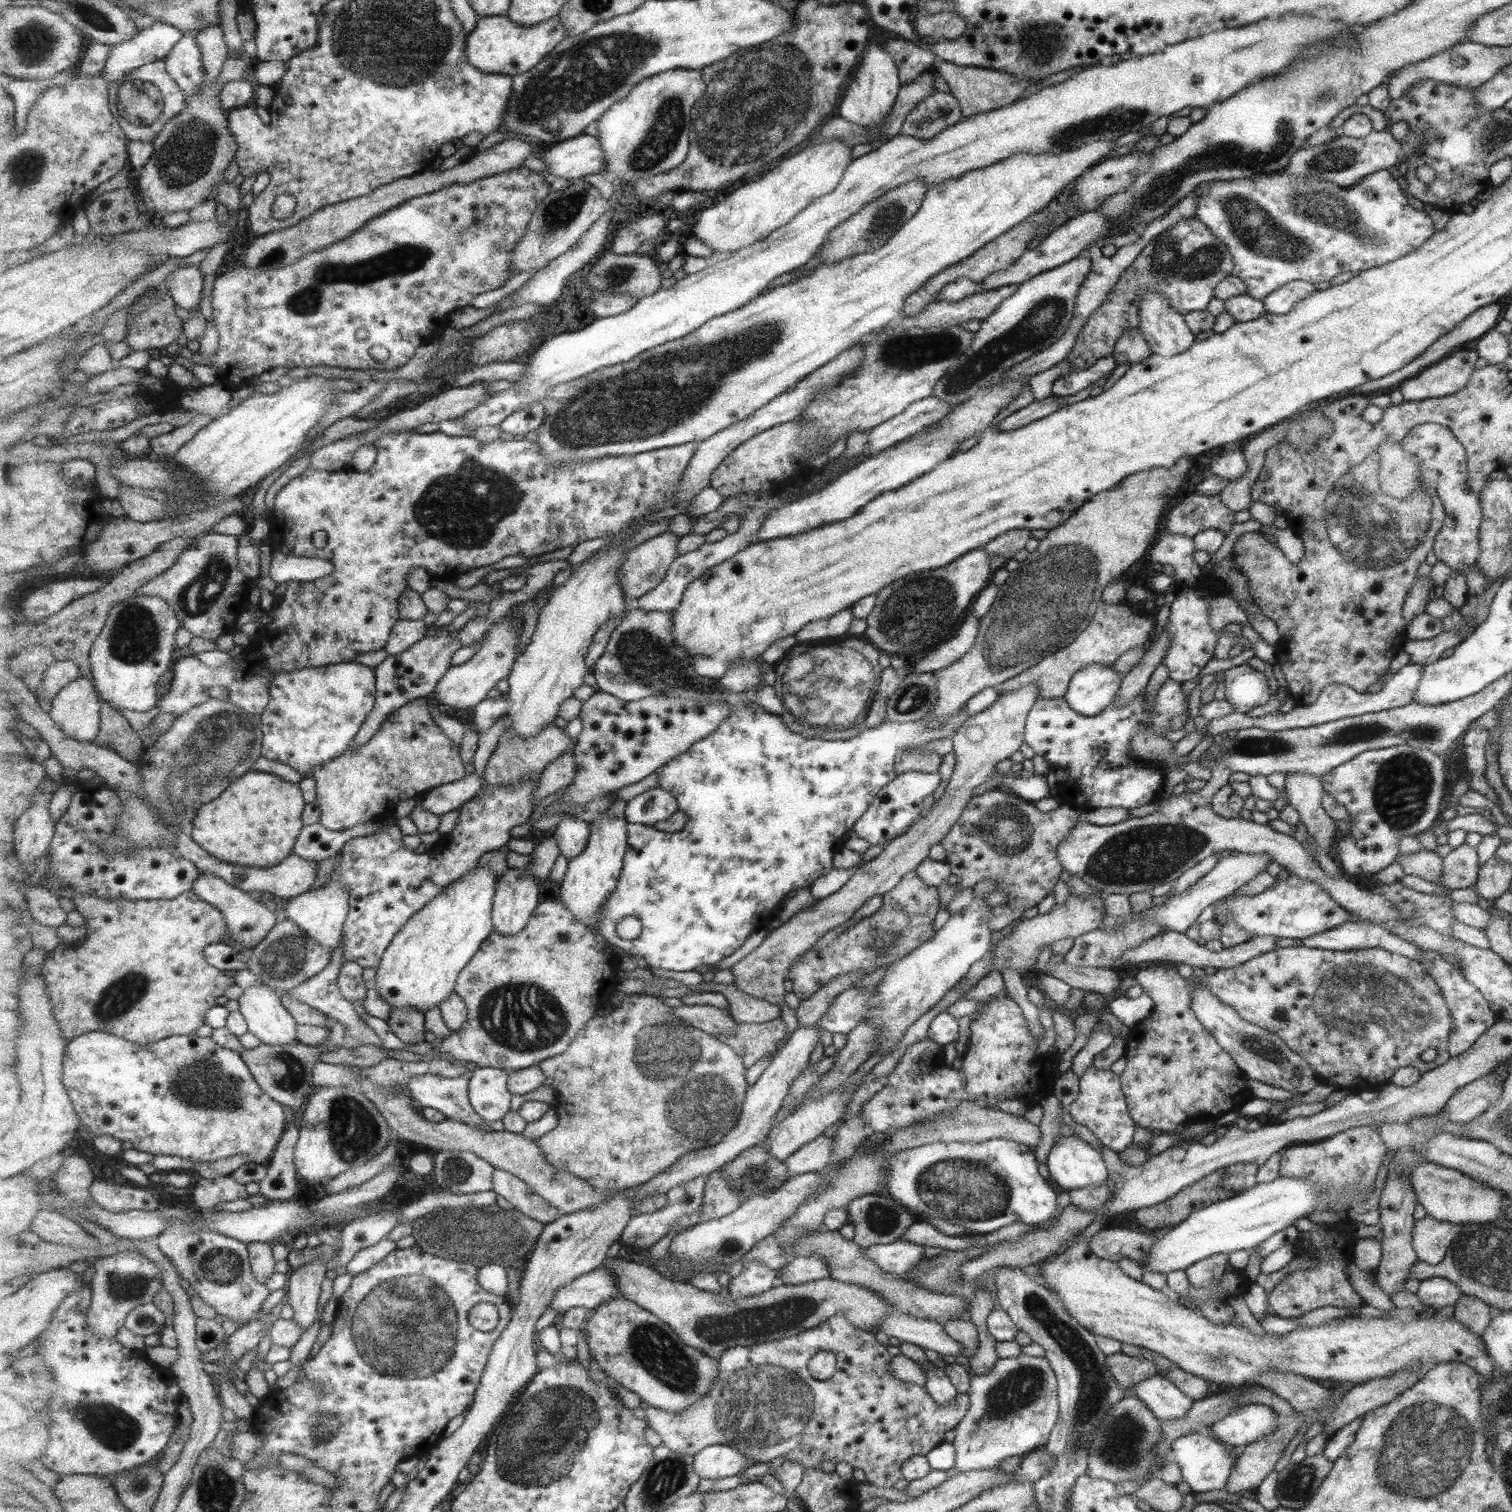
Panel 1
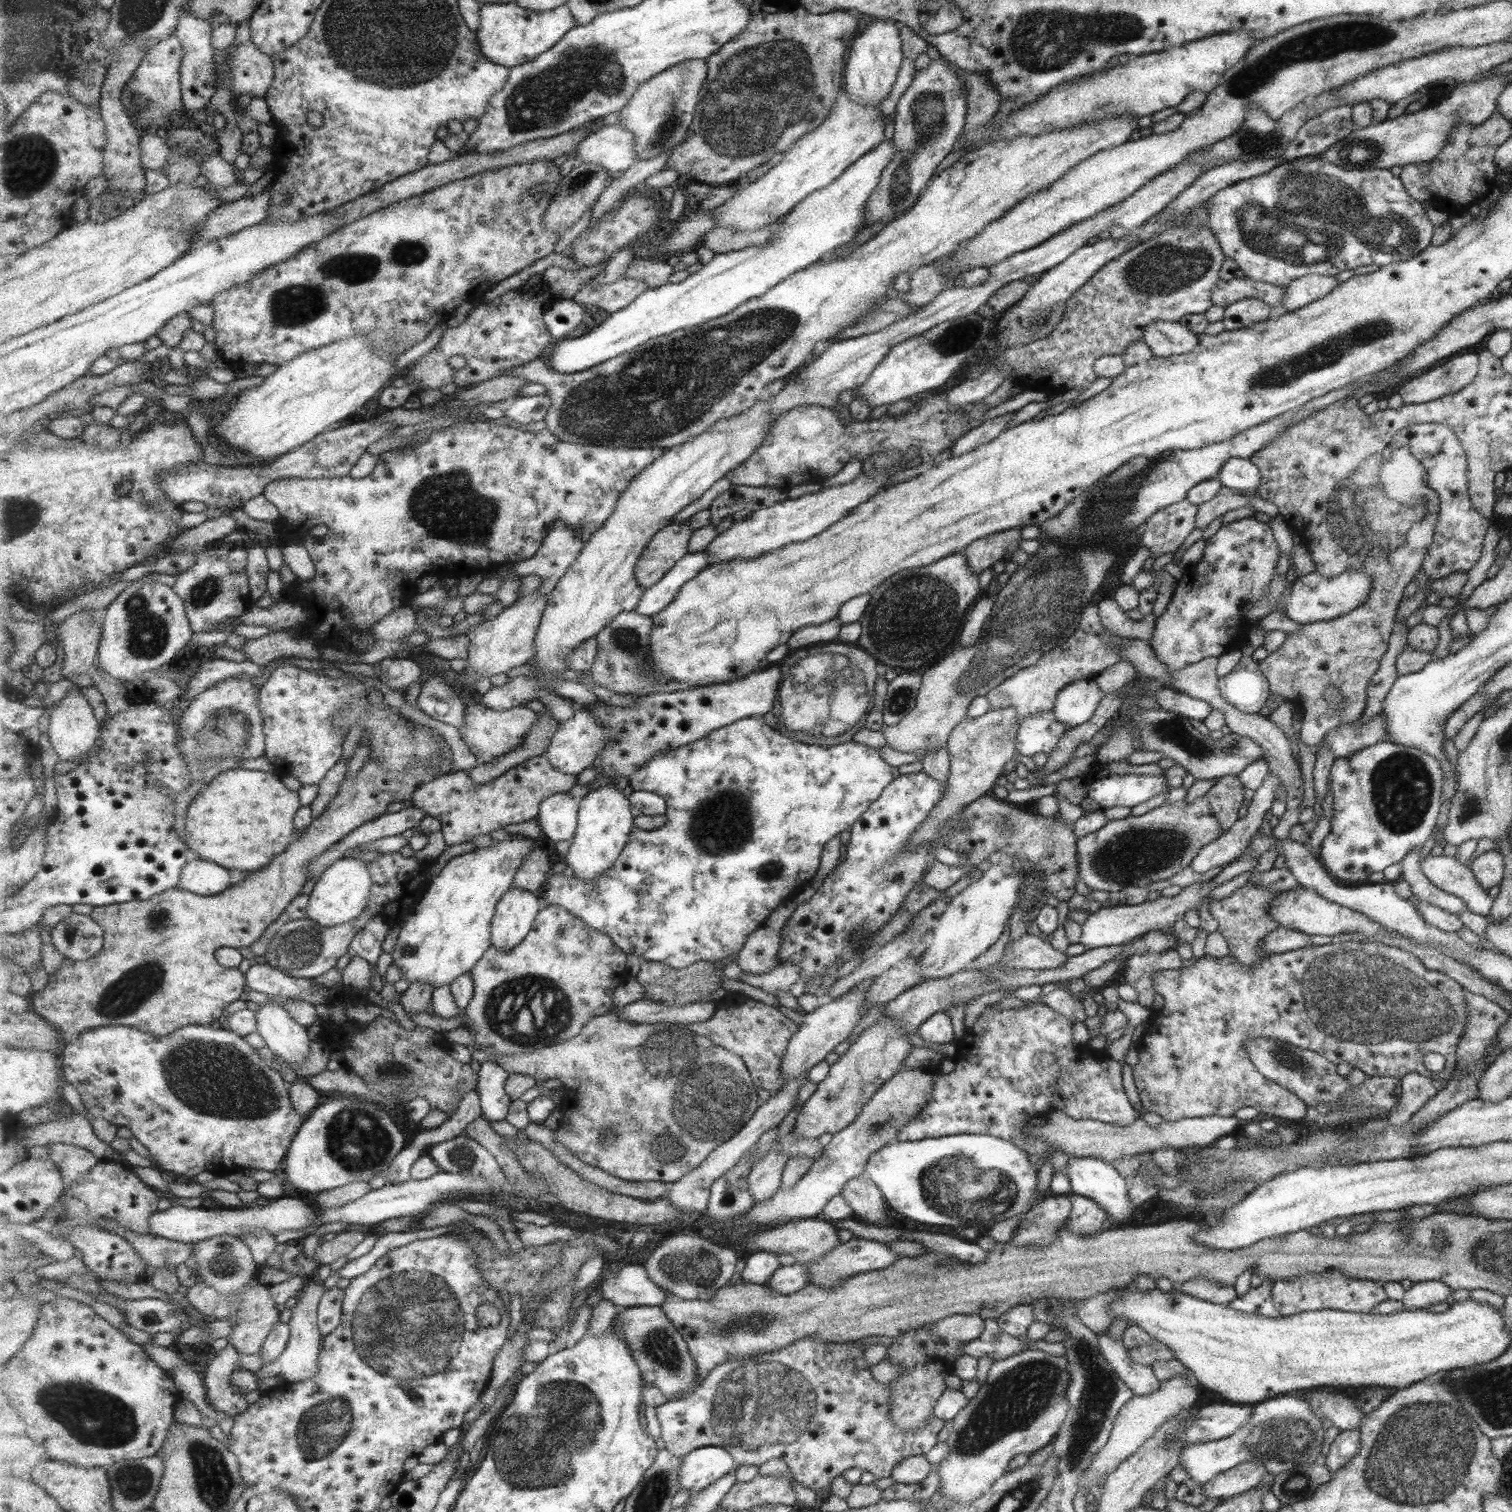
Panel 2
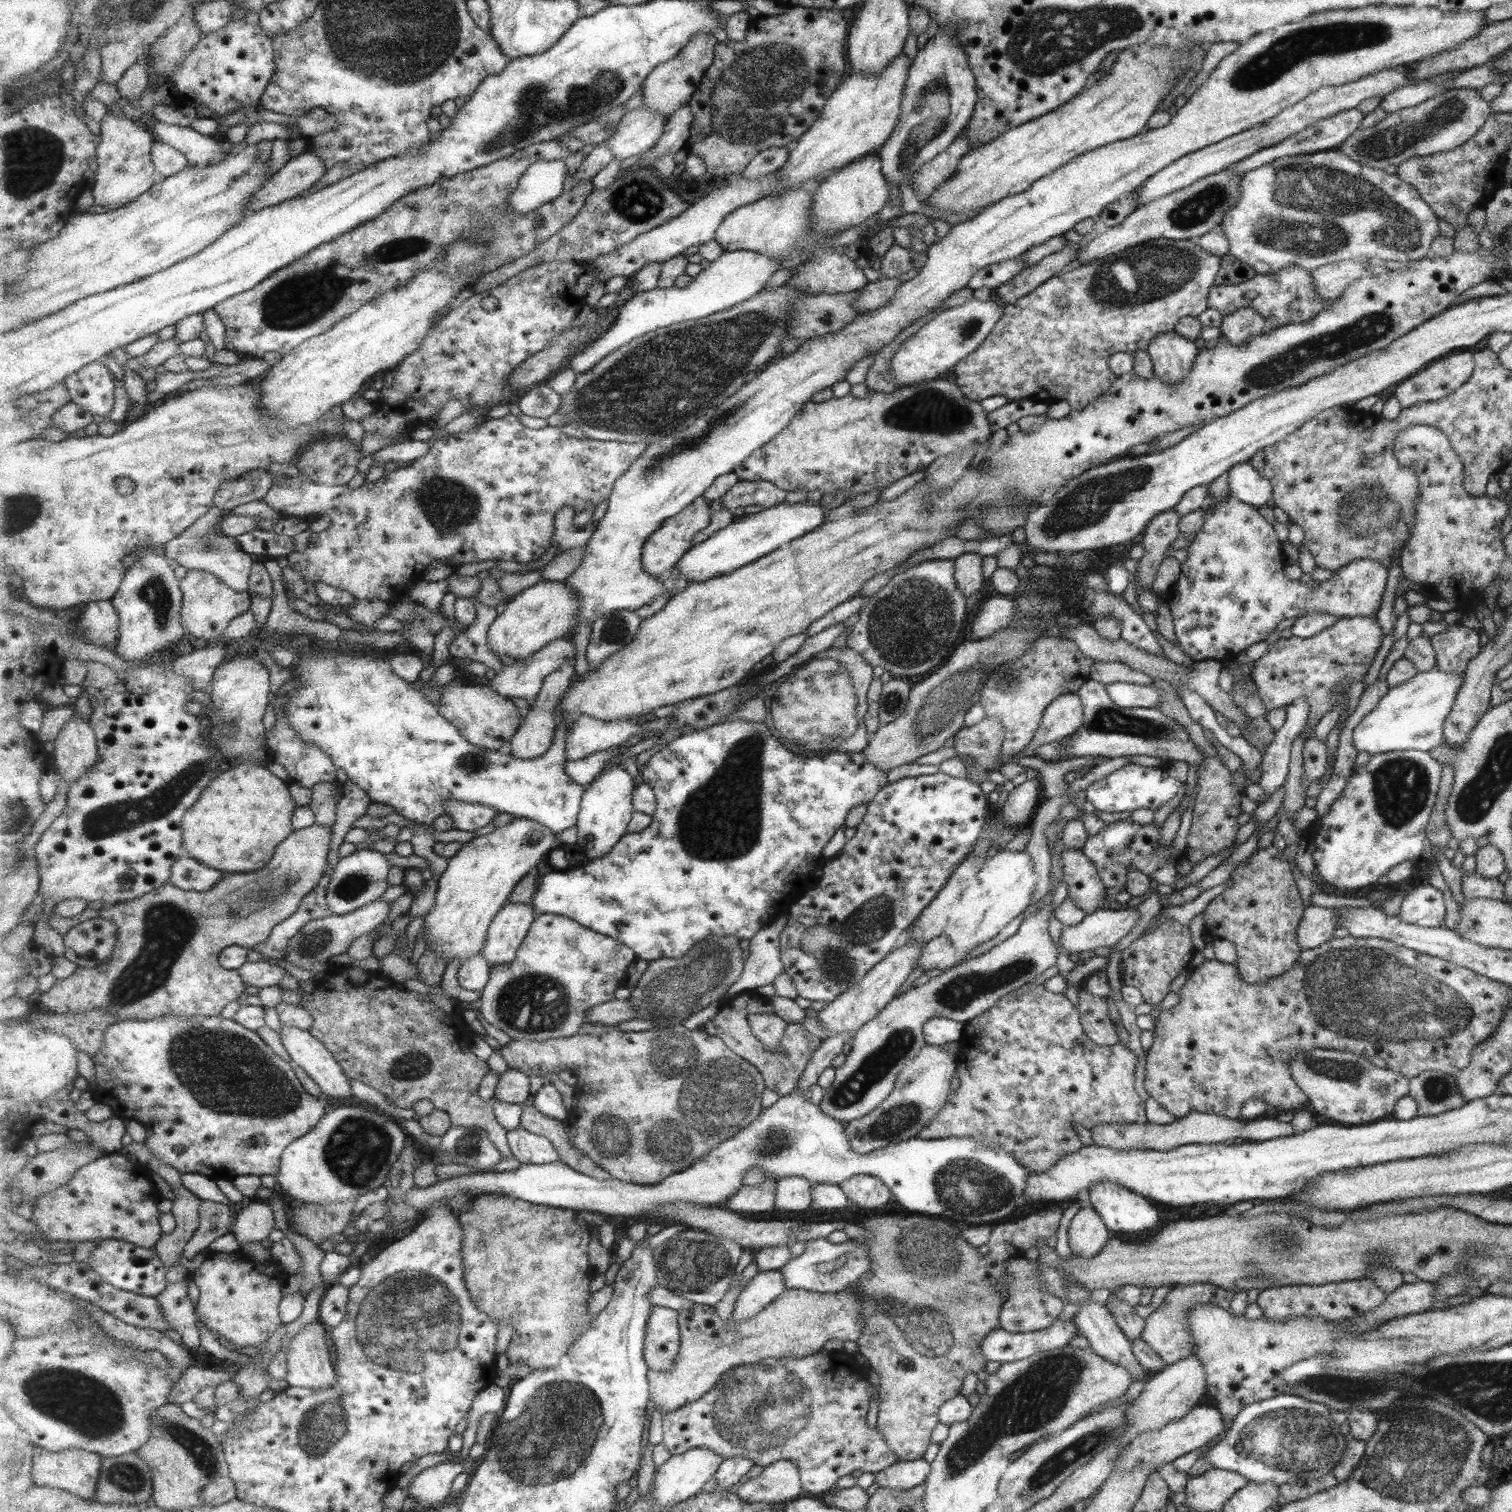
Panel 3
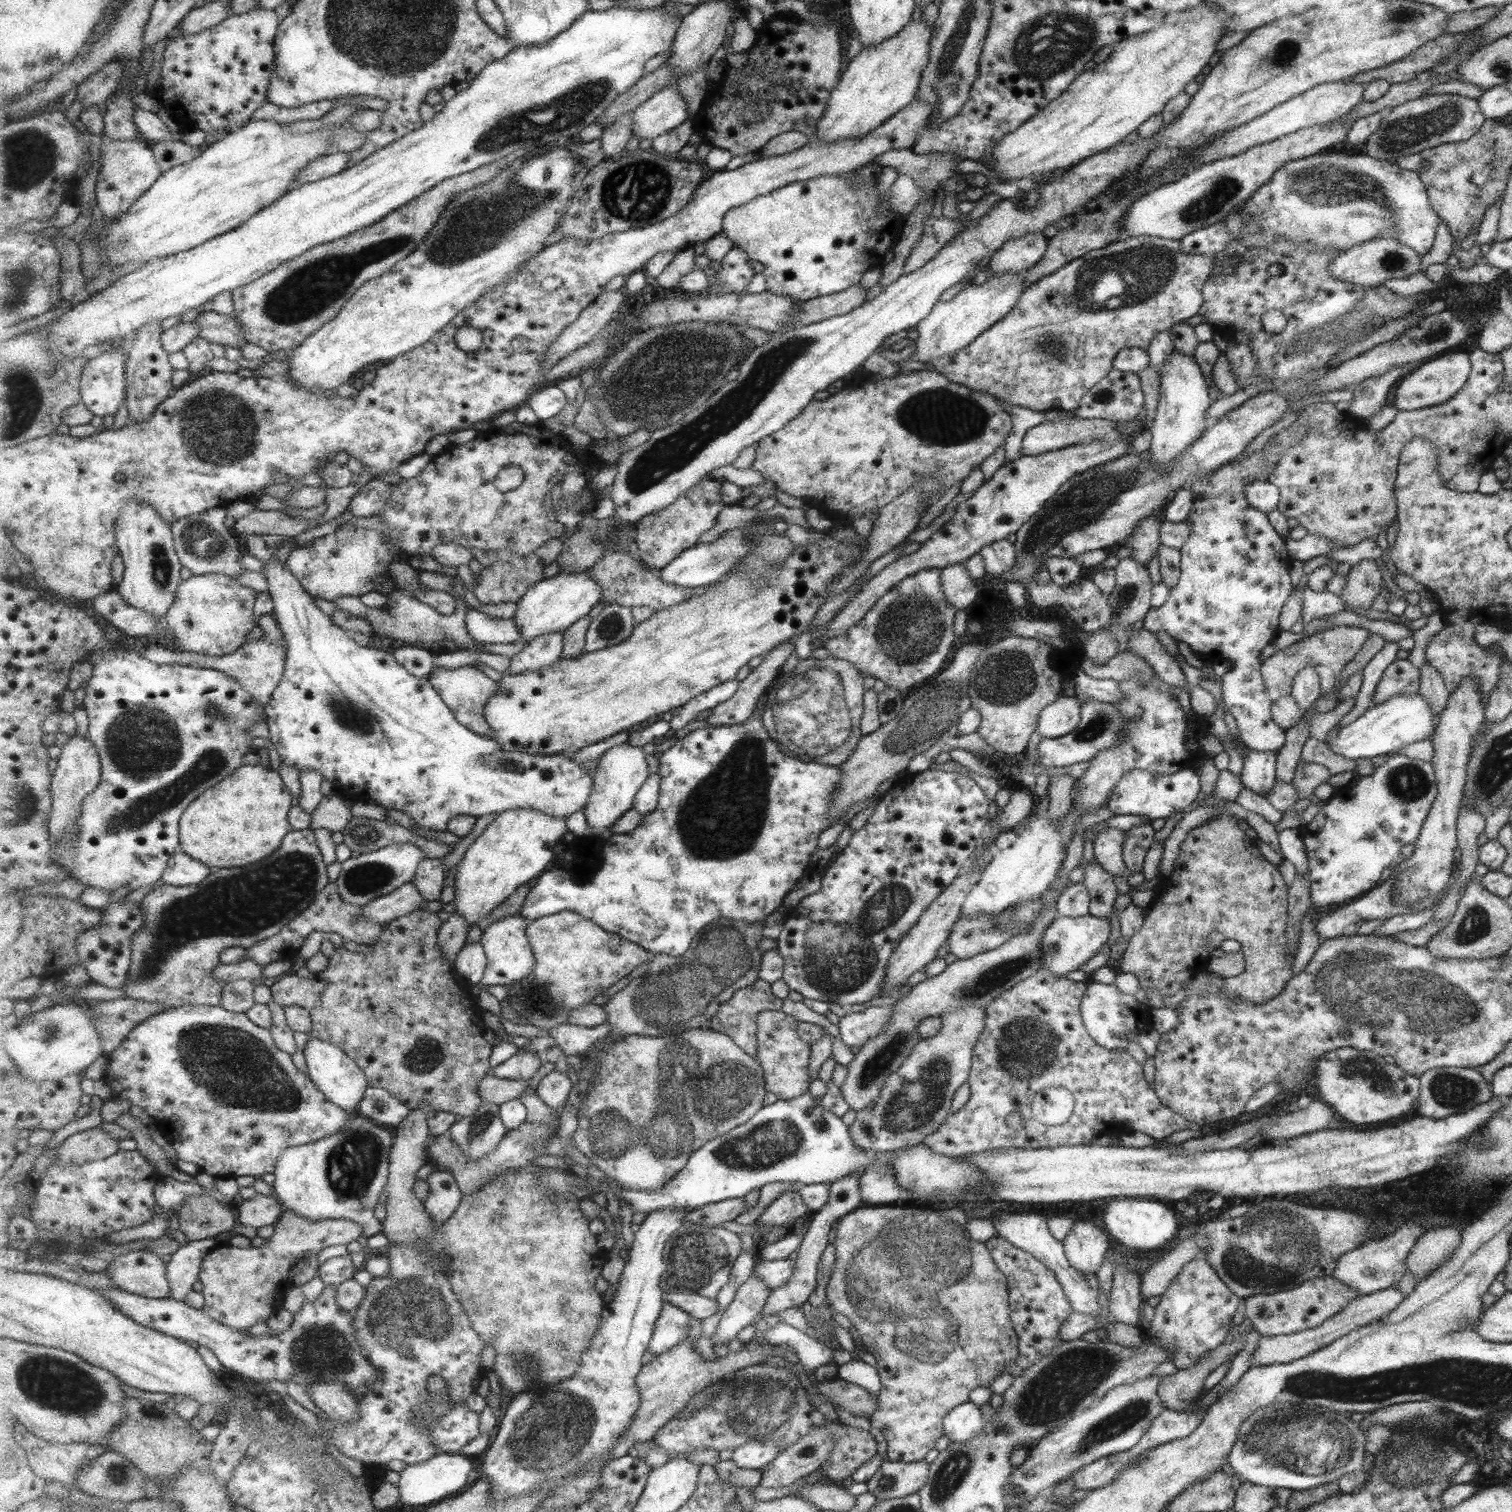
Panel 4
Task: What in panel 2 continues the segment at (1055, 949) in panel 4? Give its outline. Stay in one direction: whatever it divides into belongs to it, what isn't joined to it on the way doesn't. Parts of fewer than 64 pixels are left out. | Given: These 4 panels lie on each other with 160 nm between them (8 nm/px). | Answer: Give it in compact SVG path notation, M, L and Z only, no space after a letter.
M1210 880L1193 883L1183 887L1179 894L1169 898L1159 896L1155 900L1148 899L1134 905L1113 904L1108 907L1101 907L1092 912L1080 926L1079 944L1085 949L1099 948L1104 946L1122 945L1123 942L1133 940L1135 936L1141 936L1151 931L1163 930L1166 926L1172 926L1187 910L1197 909L1201 905L1209 891L1213 888Z

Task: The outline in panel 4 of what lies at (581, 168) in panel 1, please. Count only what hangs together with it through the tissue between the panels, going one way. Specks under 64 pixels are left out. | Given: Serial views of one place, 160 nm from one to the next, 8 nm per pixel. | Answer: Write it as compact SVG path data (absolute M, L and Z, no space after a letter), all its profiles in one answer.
M671 85L654 94L635 111L633 135L643 139L655 140L689 120L689 107L680 90Z

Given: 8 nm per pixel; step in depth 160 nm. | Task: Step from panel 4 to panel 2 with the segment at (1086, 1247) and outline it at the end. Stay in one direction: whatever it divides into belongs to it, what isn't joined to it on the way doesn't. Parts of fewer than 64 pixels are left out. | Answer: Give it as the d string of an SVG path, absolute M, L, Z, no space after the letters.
M1079 1195L1068 1197L1071 1202L1070 1214L1067 1220L1067 1230L1081 1236L1092 1235L1101 1231L1101 1223L1107 1219L1101 1206L1097 1206L1093 1200Z

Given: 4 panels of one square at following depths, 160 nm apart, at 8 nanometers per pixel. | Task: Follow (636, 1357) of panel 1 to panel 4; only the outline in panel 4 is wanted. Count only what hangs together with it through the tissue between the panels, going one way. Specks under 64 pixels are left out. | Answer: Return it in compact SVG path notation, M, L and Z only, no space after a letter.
M665 1302L648 1353L658 1357L685 1342L689 1338L691 1320L692 1316L681 1307Z

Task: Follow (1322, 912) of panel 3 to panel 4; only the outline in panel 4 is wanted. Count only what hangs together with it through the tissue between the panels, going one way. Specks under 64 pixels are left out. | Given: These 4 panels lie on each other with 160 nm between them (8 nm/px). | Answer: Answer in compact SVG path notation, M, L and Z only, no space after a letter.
M1465 677L1459 686L1451 692L1447 705L1439 716L1435 716L1436 725L1429 738L1433 745L1433 756L1430 762L1435 770L1438 791L1425 817L1420 836L1414 842L1410 858L1400 857L1391 866L1392 876L1382 881L1378 887L1368 890L1364 896L1347 902L1337 910L1327 912L1317 919L1314 930L1321 940L1339 937L1345 926L1355 924L1358 920L1375 920L1405 914L1417 913L1431 908L1439 900L1443 888L1447 886L1452 871L1453 850L1456 847L1456 818L1460 814L1460 798L1467 776L1467 762L1472 750L1473 740L1484 722L1484 703L1480 688L1471 677Z

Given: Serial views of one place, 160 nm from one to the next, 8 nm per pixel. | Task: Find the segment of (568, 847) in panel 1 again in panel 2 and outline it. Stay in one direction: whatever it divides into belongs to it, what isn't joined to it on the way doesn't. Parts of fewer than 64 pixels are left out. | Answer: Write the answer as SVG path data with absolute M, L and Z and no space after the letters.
M560 792L542 802L536 819L546 840L573 840L579 824L580 803L569 793Z

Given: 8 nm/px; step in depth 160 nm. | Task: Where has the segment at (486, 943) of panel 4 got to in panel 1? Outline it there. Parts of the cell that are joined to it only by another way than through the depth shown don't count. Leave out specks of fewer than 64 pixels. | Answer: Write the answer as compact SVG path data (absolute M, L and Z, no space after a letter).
M511 868L500 877L492 914L494 928L506 935L519 934L541 904L540 884L529 870Z

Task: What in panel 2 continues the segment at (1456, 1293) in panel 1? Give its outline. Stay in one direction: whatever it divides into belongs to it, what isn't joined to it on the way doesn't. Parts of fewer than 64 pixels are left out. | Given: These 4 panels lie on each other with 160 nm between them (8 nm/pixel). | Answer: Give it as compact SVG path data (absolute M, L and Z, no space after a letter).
M1423 1281L1412 1283L1411 1287L1404 1291L1400 1300L1403 1309L1427 1309L1431 1304L1439 1304L1450 1293L1448 1285L1441 1281Z

